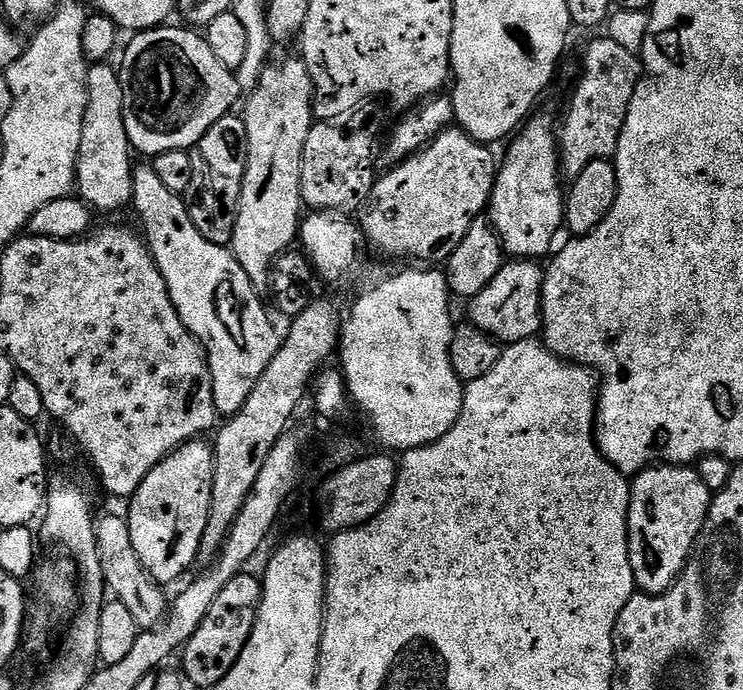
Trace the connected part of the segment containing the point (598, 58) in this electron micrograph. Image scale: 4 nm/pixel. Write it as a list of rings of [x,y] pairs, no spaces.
[[[601,38],[601,40],[596,40],[588,49],[584,52],[584,73],[580,76],[580,81],[576,84],[576,89],[572,92],[572,101],[568,104],[568,113],[564,116],[564,124],[559,125],[558,128],[558,151],[560,153],[560,163],[562,165],[562,172],[565,177],[574,178],[578,174],[582,174],[582,170],[595,160],[606,160],[616,155],[616,147],[618,146],[618,138],[622,134],[622,126],[626,122],[626,110],[630,110],[630,98],[634,98],[634,90],[638,86],[642,75],[642,60],[639,55],[630,50],[625,50],[623,46],[618,46],[618,42],[607,38]]]

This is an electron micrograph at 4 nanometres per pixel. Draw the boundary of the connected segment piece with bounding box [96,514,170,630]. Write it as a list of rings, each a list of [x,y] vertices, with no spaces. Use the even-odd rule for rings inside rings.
[[[123,515],[96,518],[96,542],[98,544],[98,562],[102,562],[104,587],[117,600],[130,610],[134,622],[142,630],[154,628],[163,622],[170,611],[170,596],[162,585],[142,566],[138,553],[134,550],[134,541],[130,538],[130,526]]]

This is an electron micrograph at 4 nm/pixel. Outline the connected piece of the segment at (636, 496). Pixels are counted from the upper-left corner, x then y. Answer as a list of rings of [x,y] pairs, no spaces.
[[[657,464],[653,467],[644,469],[643,472],[637,472],[634,479],[631,481],[632,497],[630,498],[630,510],[628,511],[628,549],[630,550],[630,570],[634,570],[634,582],[637,589],[641,593],[649,596],[657,596],[663,592],[667,592],[668,588],[680,577],[682,571],[688,564],[688,556],[692,552],[692,548],[696,541],[700,538],[700,531],[708,517],[708,511],[712,505],[714,493],[706,488],[706,484],[702,482],[702,478],[696,472],[695,467],[681,466],[679,464]]]

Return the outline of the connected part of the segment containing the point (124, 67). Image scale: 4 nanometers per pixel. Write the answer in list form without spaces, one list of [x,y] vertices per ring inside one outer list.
[[[161,26],[148,32],[137,32],[131,37],[124,57],[118,63],[118,75],[124,95],[124,121],[126,134],[137,153],[145,152],[148,158],[162,154],[166,150],[192,150],[196,143],[224,116],[233,111],[236,99],[240,96],[237,73],[222,66],[204,41],[199,31],[188,26]]]

